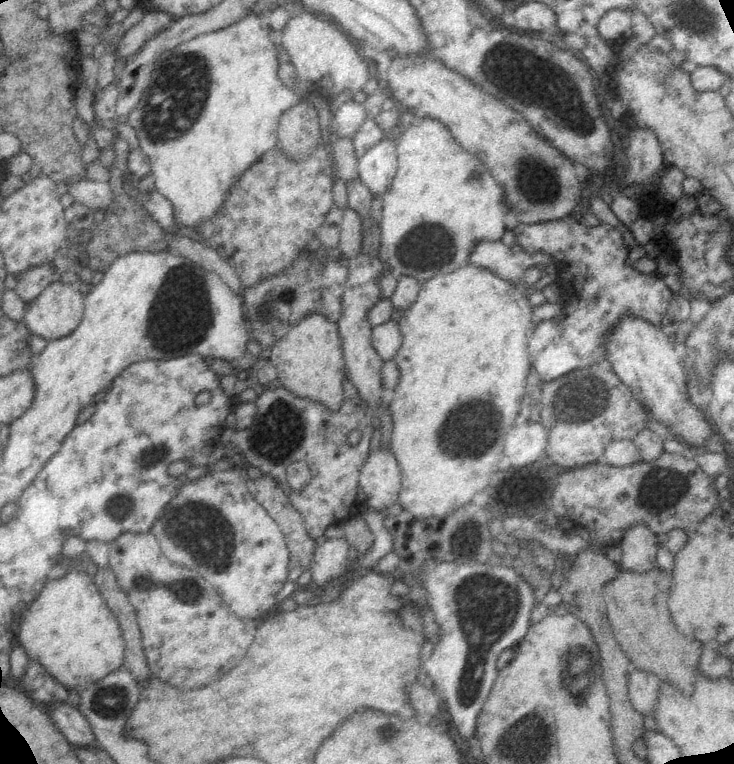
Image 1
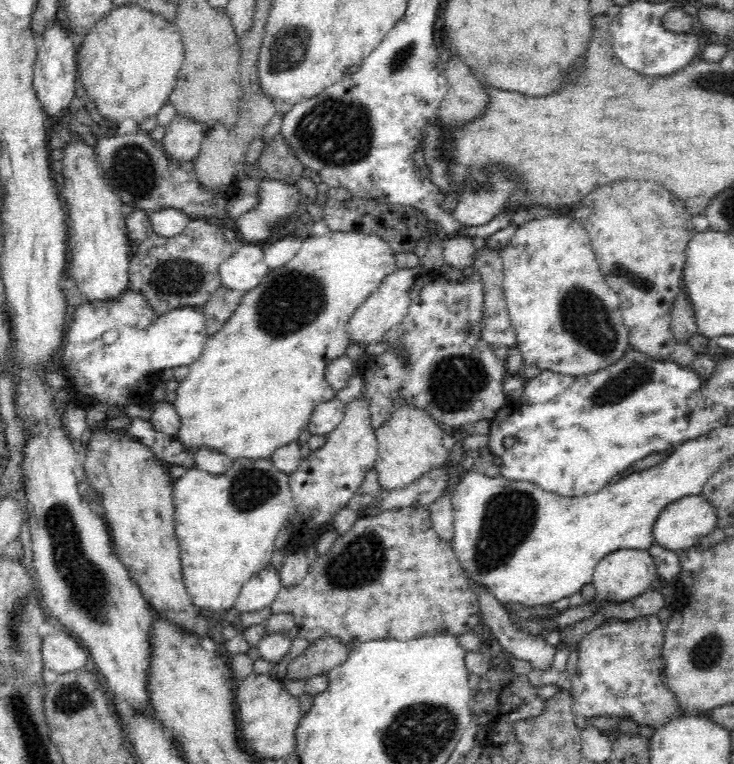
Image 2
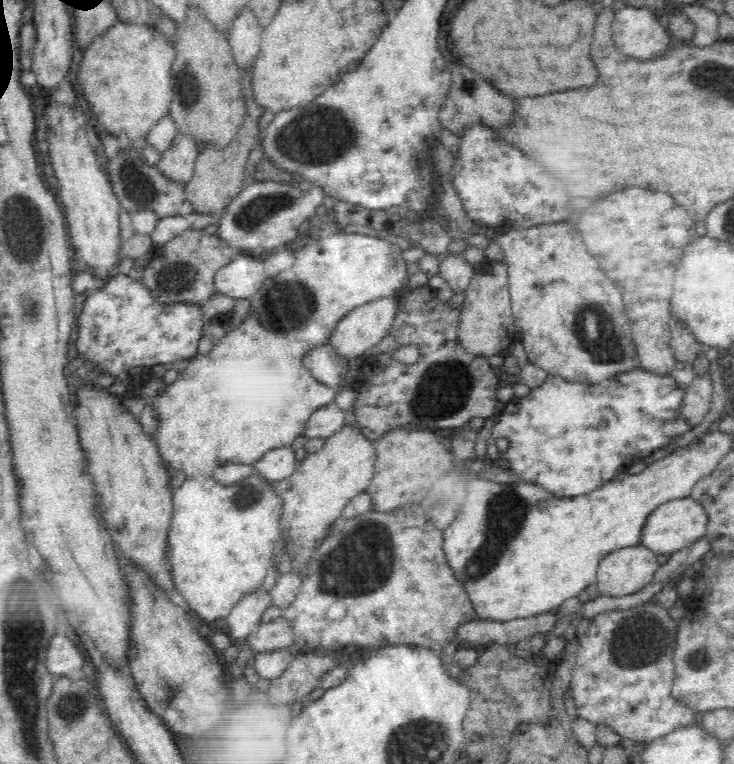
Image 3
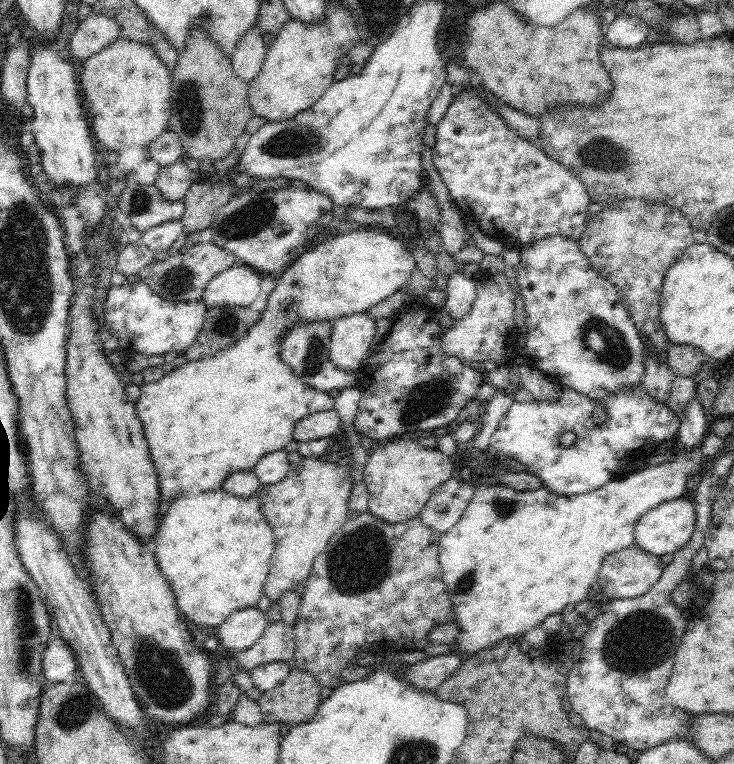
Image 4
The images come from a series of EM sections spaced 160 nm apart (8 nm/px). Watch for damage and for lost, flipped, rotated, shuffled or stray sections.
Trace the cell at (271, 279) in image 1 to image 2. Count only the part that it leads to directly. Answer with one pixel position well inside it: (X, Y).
(371, 499)

